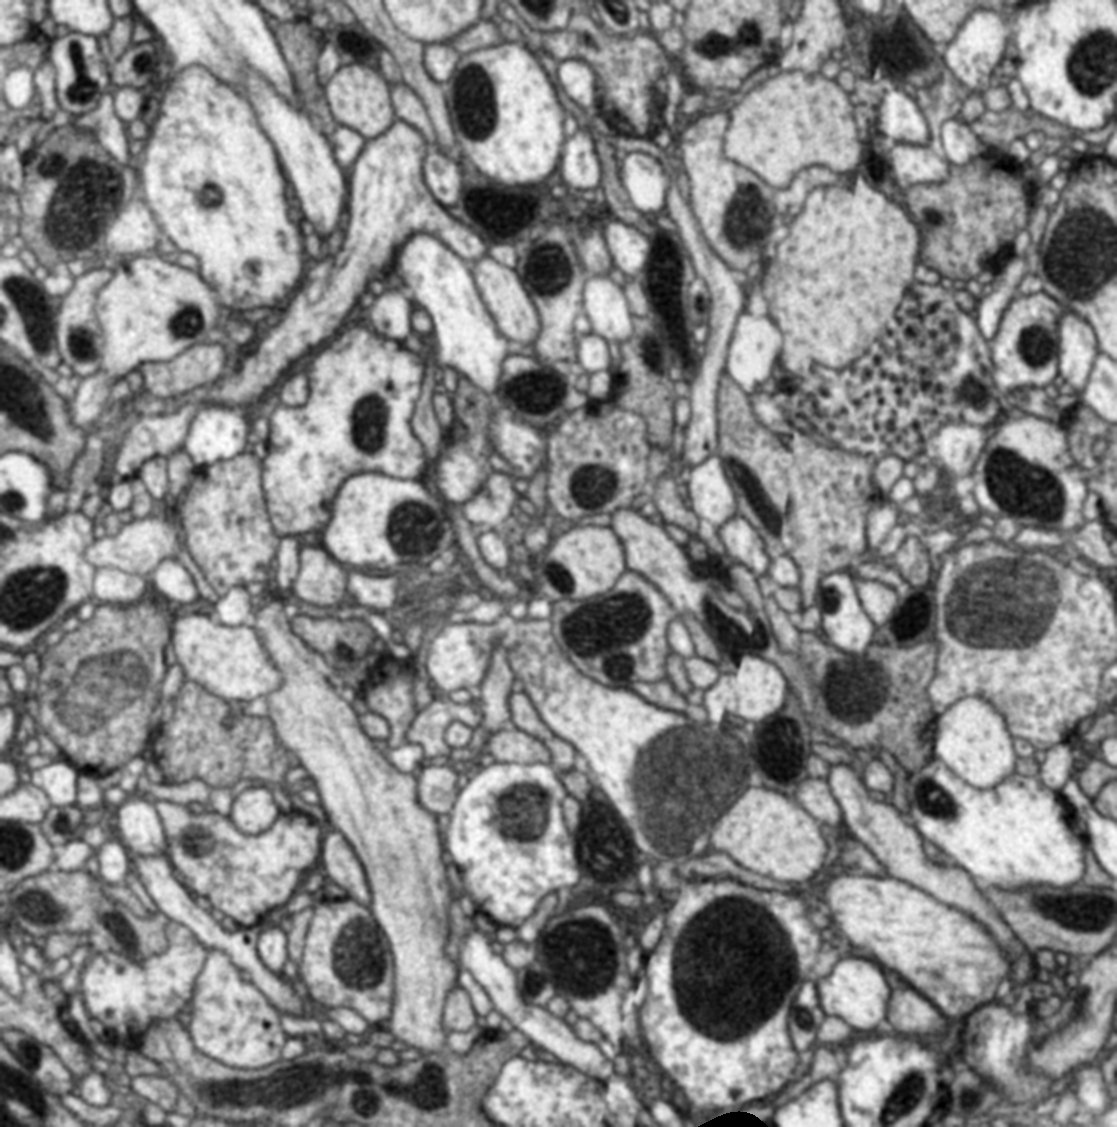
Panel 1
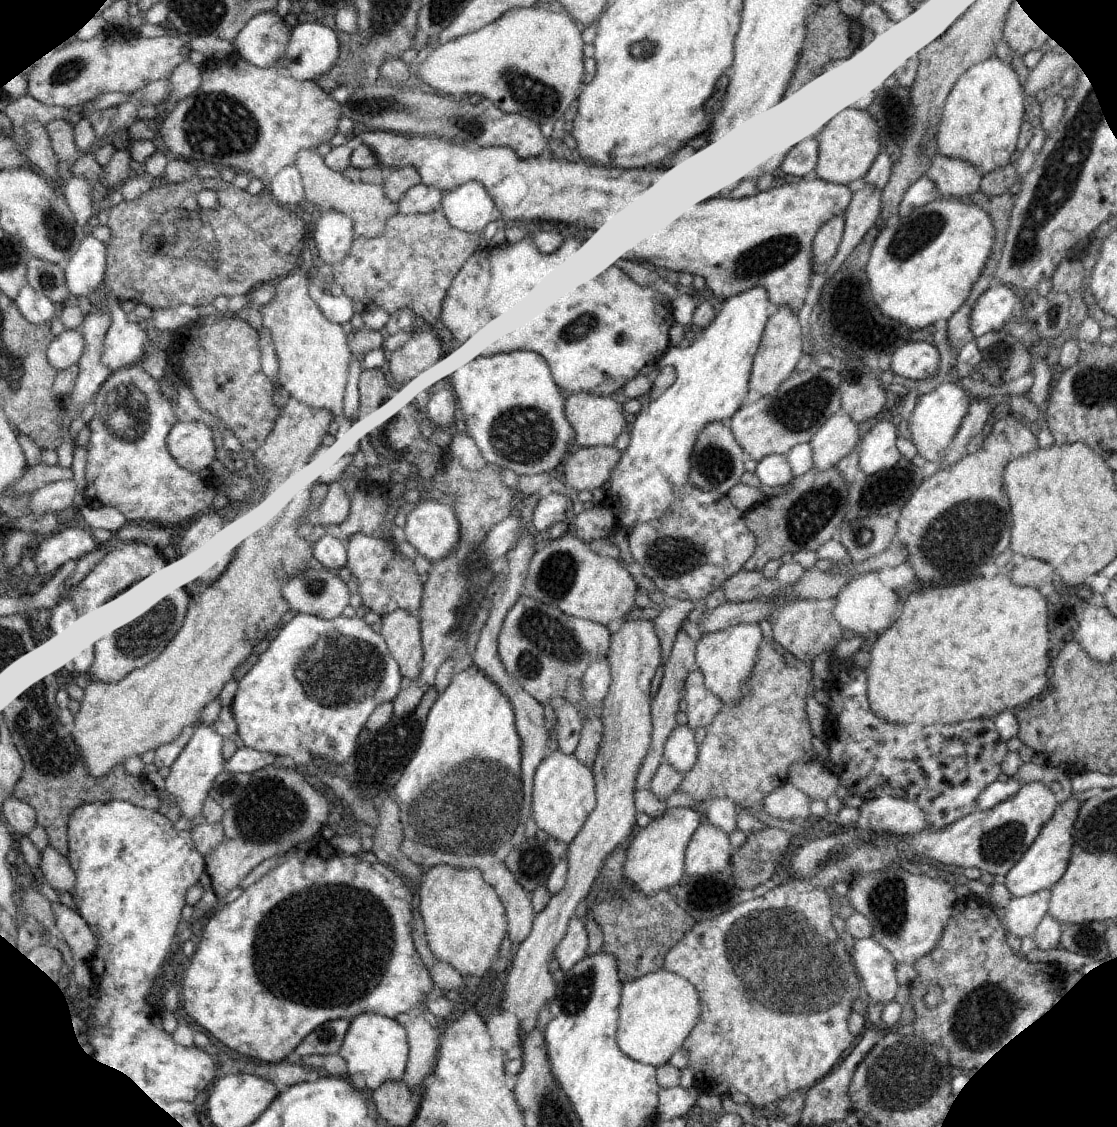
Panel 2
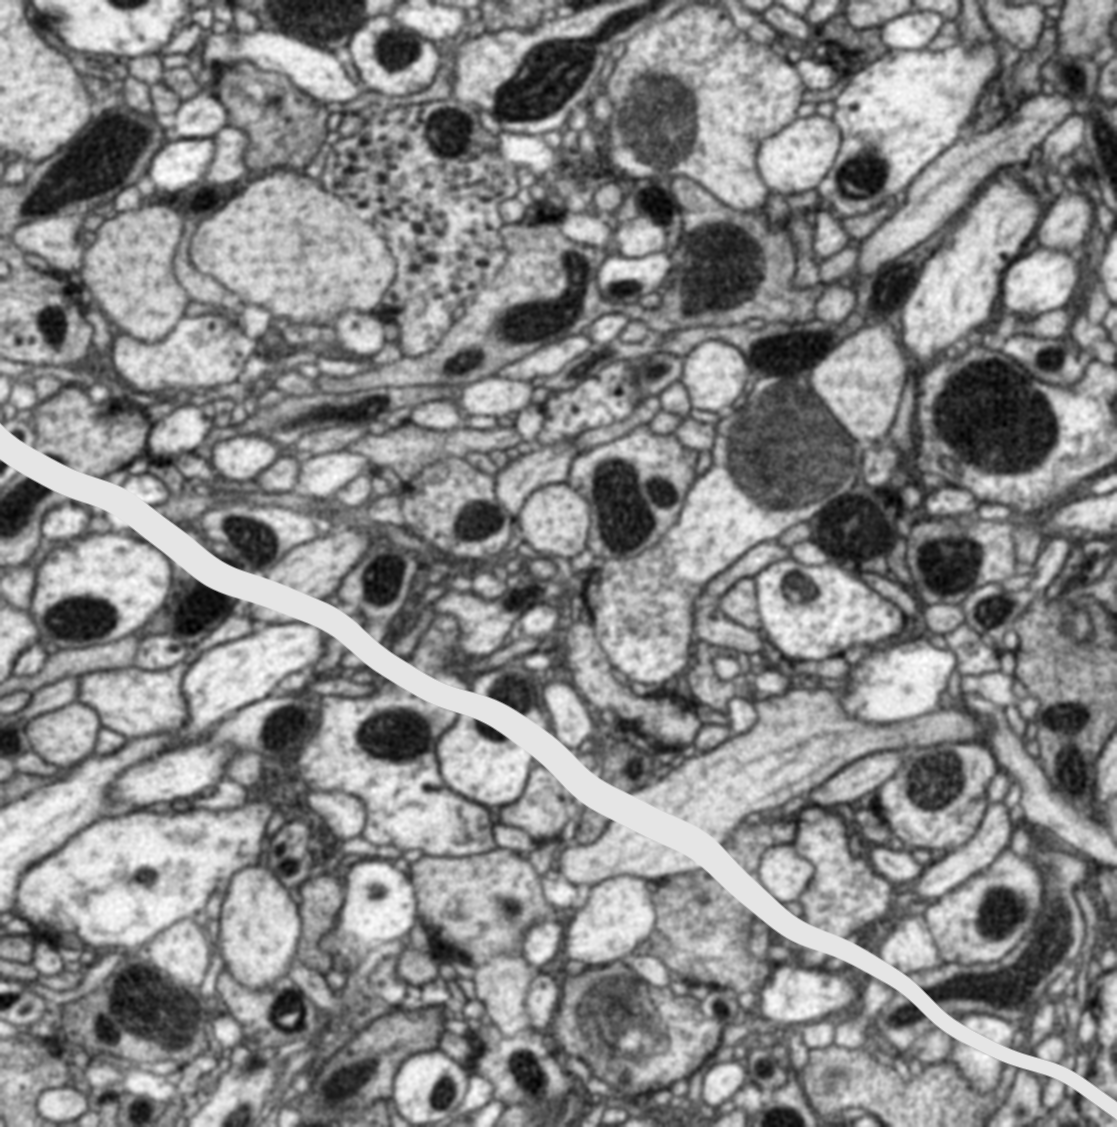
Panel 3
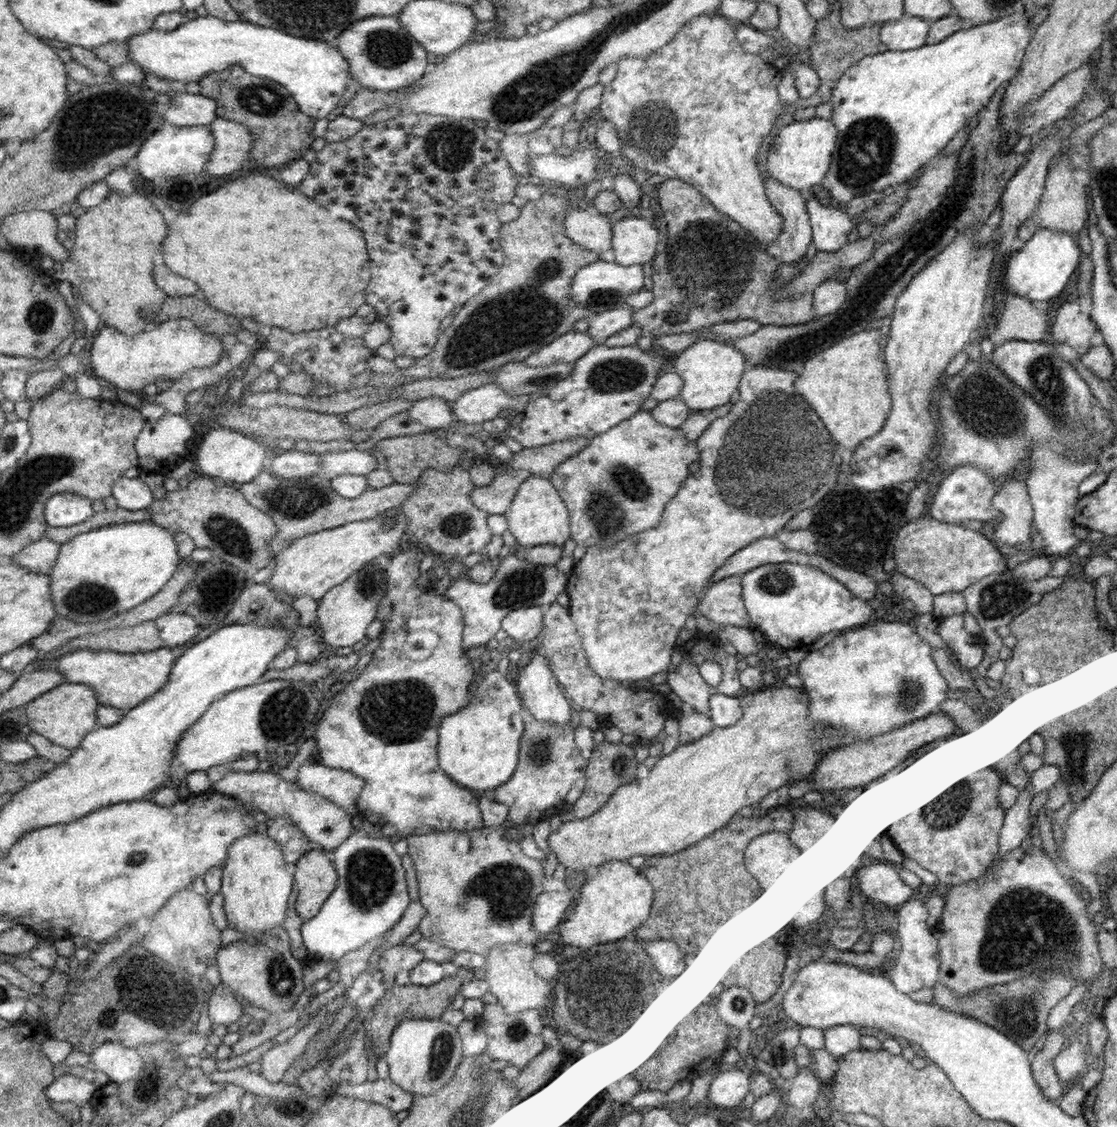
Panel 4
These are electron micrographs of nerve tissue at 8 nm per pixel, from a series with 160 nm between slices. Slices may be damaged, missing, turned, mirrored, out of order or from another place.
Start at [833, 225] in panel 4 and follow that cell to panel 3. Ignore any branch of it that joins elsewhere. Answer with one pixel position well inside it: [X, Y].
[829, 238]

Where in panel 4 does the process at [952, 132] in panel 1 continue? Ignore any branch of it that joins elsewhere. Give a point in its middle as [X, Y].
[191, 110]

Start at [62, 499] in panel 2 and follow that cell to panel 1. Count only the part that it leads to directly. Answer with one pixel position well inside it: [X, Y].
[229, 1020]

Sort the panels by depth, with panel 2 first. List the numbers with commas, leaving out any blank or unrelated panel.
2, 1, 3, 4

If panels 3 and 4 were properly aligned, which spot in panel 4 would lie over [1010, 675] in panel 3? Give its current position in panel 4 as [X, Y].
[997, 668]

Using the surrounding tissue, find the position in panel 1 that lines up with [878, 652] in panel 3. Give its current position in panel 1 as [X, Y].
[482, 894]

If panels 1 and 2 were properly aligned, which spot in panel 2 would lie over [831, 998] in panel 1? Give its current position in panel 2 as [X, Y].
[356, 1051]

